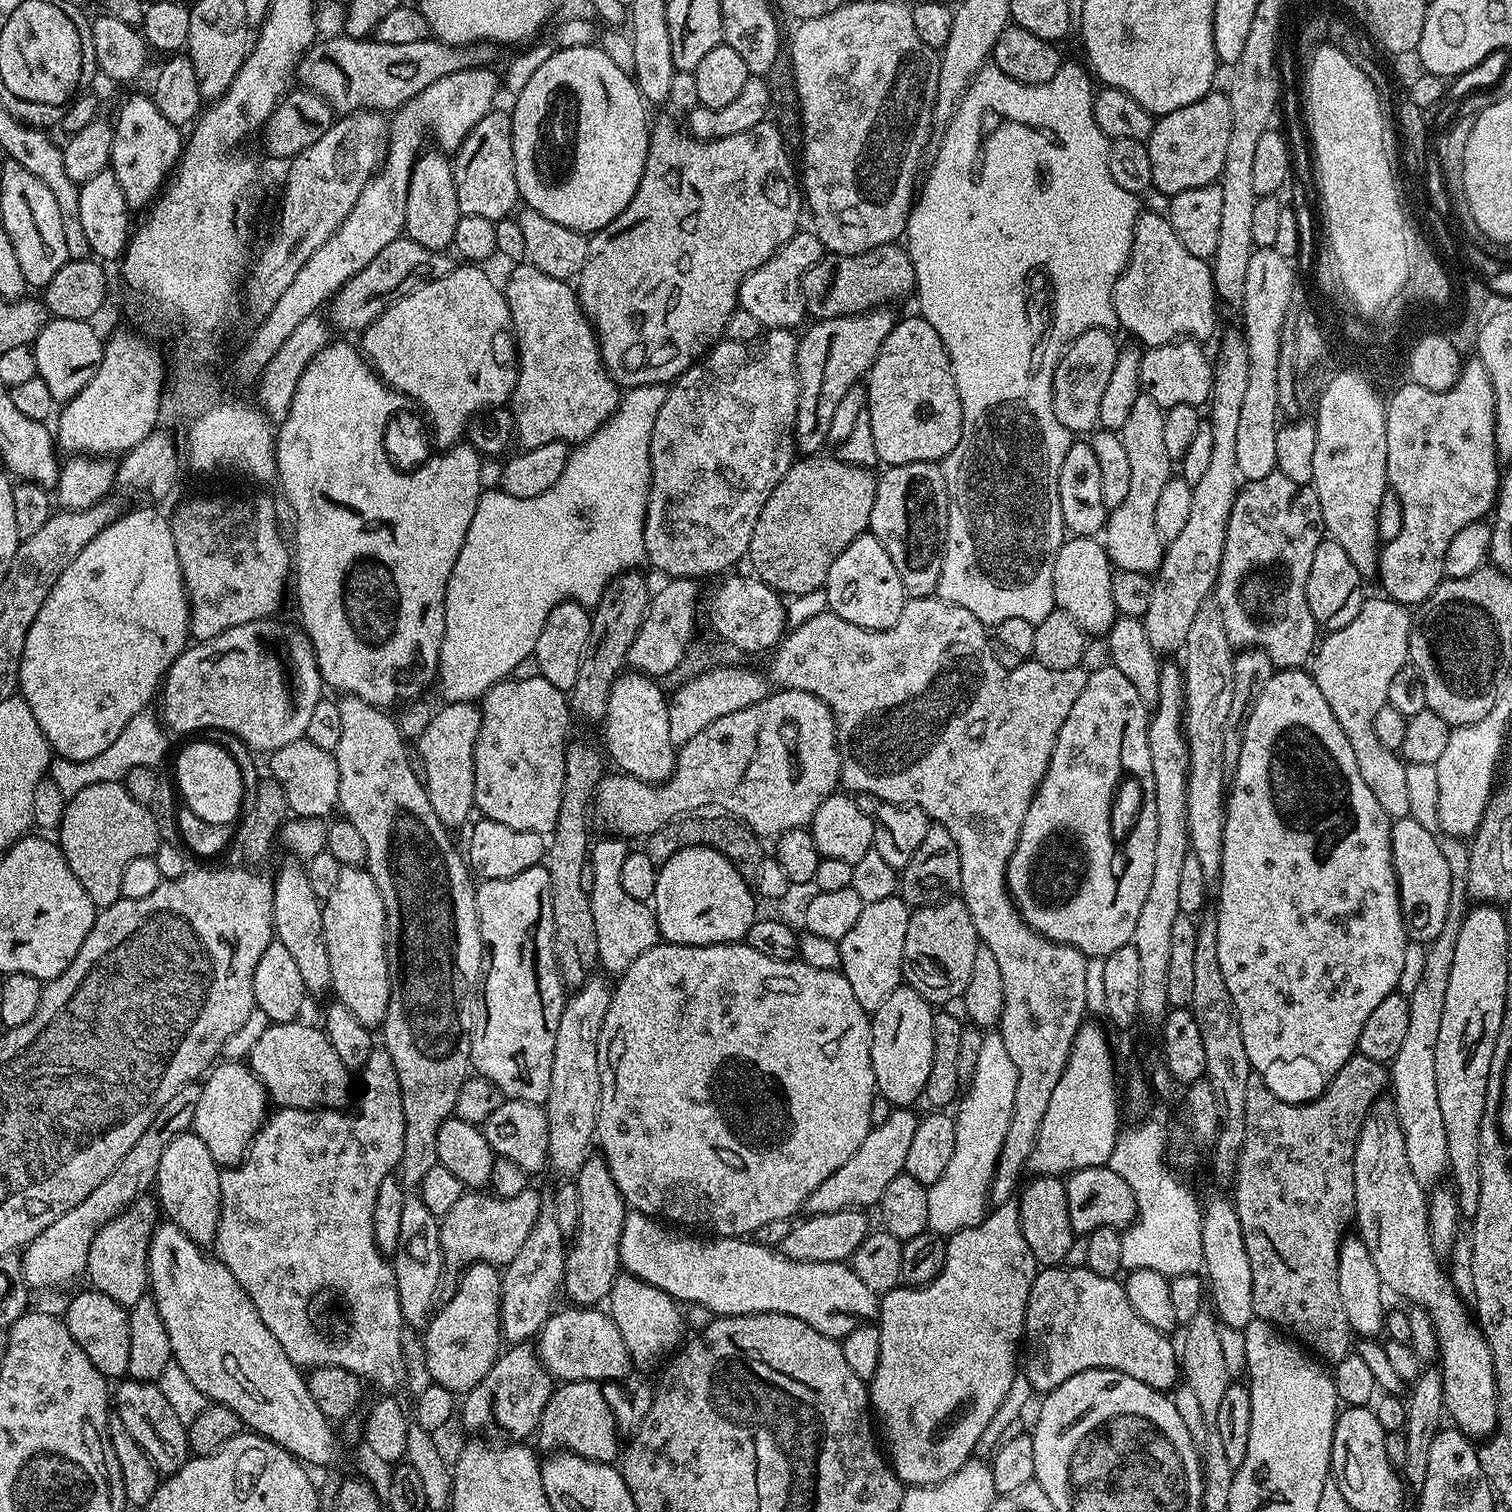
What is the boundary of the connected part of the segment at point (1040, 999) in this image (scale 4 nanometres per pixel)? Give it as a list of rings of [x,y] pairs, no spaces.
[[[912,598],[907,601],[894,626],[875,632],[872,628],[854,626],[854,622],[846,622],[831,610],[819,612],[814,618],[795,625],[783,637],[779,646],[771,653],[772,665],[769,666],[766,676],[777,689],[802,690],[806,694],[814,694],[826,702],[836,719],[836,744],[840,748],[840,784],[849,793],[869,792],[877,796],[885,804],[903,804],[910,808],[920,808],[928,815],[929,821],[946,826],[950,830],[950,838],[958,842],[958,858],[962,862],[960,871],[960,891],[966,910],[970,910],[970,918],[974,922],[974,930],[982,941],[983,947],[998,958],[998,970],[1002,970],[1002,990],[1004,991],[1004,1005],[998,1025],[1000,1032],[999,1043],[1010,1054],[1010,1062],[1014,1062],[1016,1071],[1016,1085],[1014,1086],[1014,1106],[1011,1110],[1010,1124],[1007,1126],[1006,1138],[1003,1139],[1002,1150],[999,1152],[995,1172],[988,1187],[989,1203],[996,1207],[1013,1199],[1019,1189],[1021,1174],[1027,1169],[1030,1154],[1036,1148],[1038,1132],[1041,1130],[1043,1115],[1050,1106],[1050,1097],[1054,1095],[1054,1086],[1058,1086],[1058,1078],[1062,1078],[1062,1070],[1068,1061],[1068,1051],[1072,1049],[1074,1038],[1078,1034],[1080,1025],[1085,1023],[1084,1011],[1088,1008],[1088,964],[1089,957],[1082,955],[1074,946],[1058,944],[1048,940],[1045,936],[1035,932],[1025,924],[1012,897],[1008,894],[1006,877],[1008,874],[1008,859],[1016,849],[1018,834],[1022,822],[1026,818],[1026,810],[1032,801],[1032,795],[1040,787],[1056,745],[1056,735],[1066,722],[1066,714],[1070,714],[1070,706],[1078,702],[1078,694],[1082,694],[1082,686],[1086,686],[1088,672],[1083,667],[1070,670],[1050,670],[1046,666],[1035,662],[1021,662],[1014,670],[1006,670],[998,658],[994,658],[990,636],[986,633],[985,625],[980,623],[970,610],[962,610],[962,606],[954,606],[939,598]]]

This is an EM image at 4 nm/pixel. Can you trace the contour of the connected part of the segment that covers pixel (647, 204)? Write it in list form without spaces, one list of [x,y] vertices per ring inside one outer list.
[[[660,120],[657,124],[655,121],[651,125],[642,182],[638,182],[638,190],[634,198],[630,198],[630,206],[626,206],[626,210],[622,210],[622,214],[618,214],[614,222],[591,233],[586,262],[575,285],[576,299],[579,300],[584,315],[591,320],[596,333],[604,368],[621,389],[647,384],[671,385],[687,368],[697,363],[725,335],[724,327],[727,326],[732,311],[737,311],[738,308],[741,282],[754,270],[758,270],[758,266],[765,264],[786,242],[790,242],[790,238],[801,227],[802,188],[798,183],[797,169],[796,172],[792,169],[792,160],[788,157],[784,138],[785,133],[772,122],[750,126],[750,130],[742,130],[742,134],[730,134],[730,138],[717,140],[698,140],[687,131],[679,132],[668,120]]]

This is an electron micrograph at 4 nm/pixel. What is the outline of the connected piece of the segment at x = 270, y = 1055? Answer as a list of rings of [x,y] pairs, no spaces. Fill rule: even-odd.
[[[299,1019],[285,1024],[269,1023],[265,1033],[250,1050],[246,1063],[268,1091],[268,1099],[280,1108],[338,1108],[343,1109],[354,1080],[350,1069],[342,1066],[334,1046],[330,1046],[323,1027],[300,1024]]]

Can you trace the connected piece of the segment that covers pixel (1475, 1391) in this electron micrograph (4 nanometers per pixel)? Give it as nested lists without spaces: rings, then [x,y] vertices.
[[[1381,1098],[1372,1105],[1367,1118],[1362,1122],[1360,1133],[1356,1139],[1354,1150],[1354,1198],[1356,1214],[1354,1224],[1360,1227],[1358,1239],[1370,1250],[1370,1258],[1374,1258],[1374,1267],[1378,1269],[1381,1285],[1389,1293],[1397,1292],[1409,1305],[1424,1308],[1434,1324],[1438,1341],[1438,1367],[1442,1372],[1444,1383],[1444,1410],[1457,1429],[1469,1438],[1476,1436],[1491,1437],[1496,1431],[1496,1371],[1492,1361],[1492,1351],[1483,1332],[1474,1323],[1473,1317],[1464,1309],[1456,1288],[1450,1277],[1444,1273],[1440,1265],[1441,1257],[1430,1242],[1430,1226],[1428,1225],[1428,1196],[1425,1185],[1414,1178],[1414,1170],[1410,1170],[1410,1162],[1406,1159],[1406,1146],[1402,1126],[1398,1122],[1393,1101]]]

